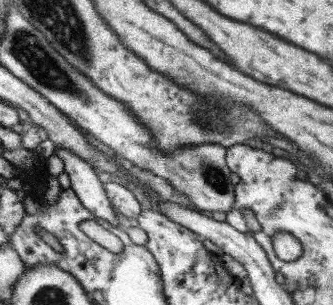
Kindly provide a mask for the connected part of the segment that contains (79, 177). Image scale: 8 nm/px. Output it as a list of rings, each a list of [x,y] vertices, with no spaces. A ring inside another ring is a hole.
[[[64,147],[54,149],[54,155],[64,161],[64,171],[70,179],[70,189],[76,193],[84,209],[88,209],[94,219],[102,219],[108,221],[112,227],[118,227],[118,219],[114,215],[116,211],[94,173],[94,167]]]

